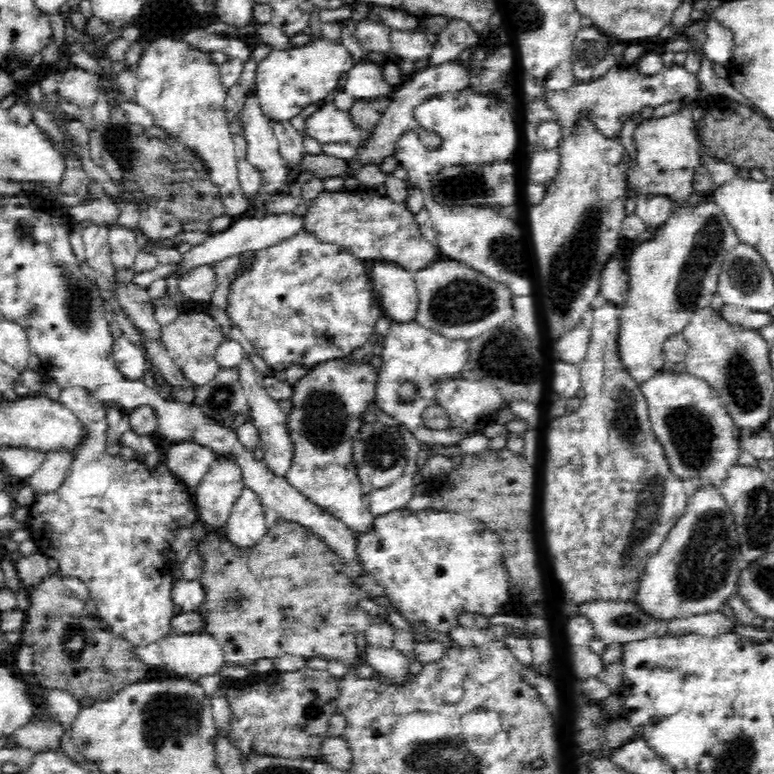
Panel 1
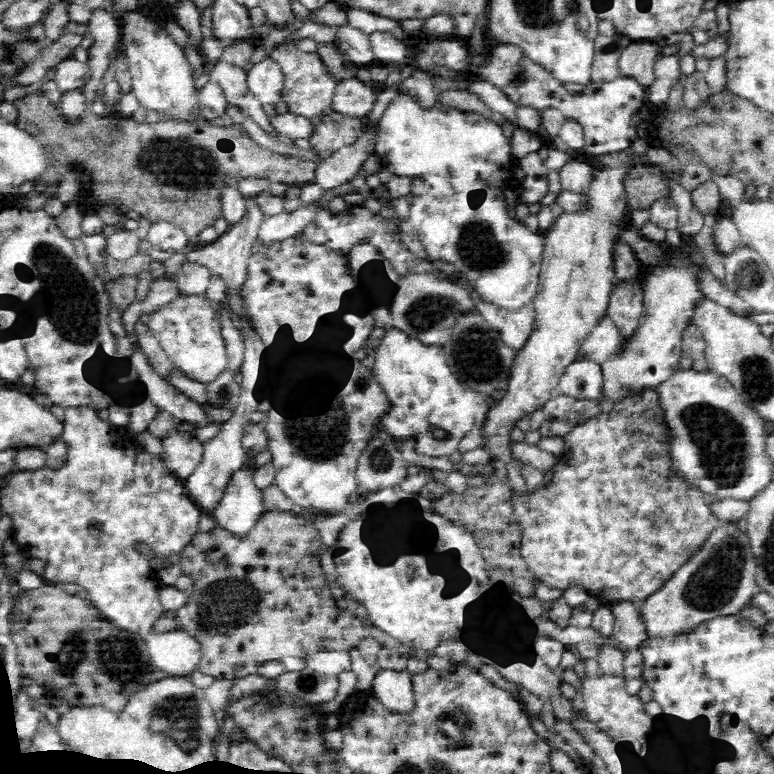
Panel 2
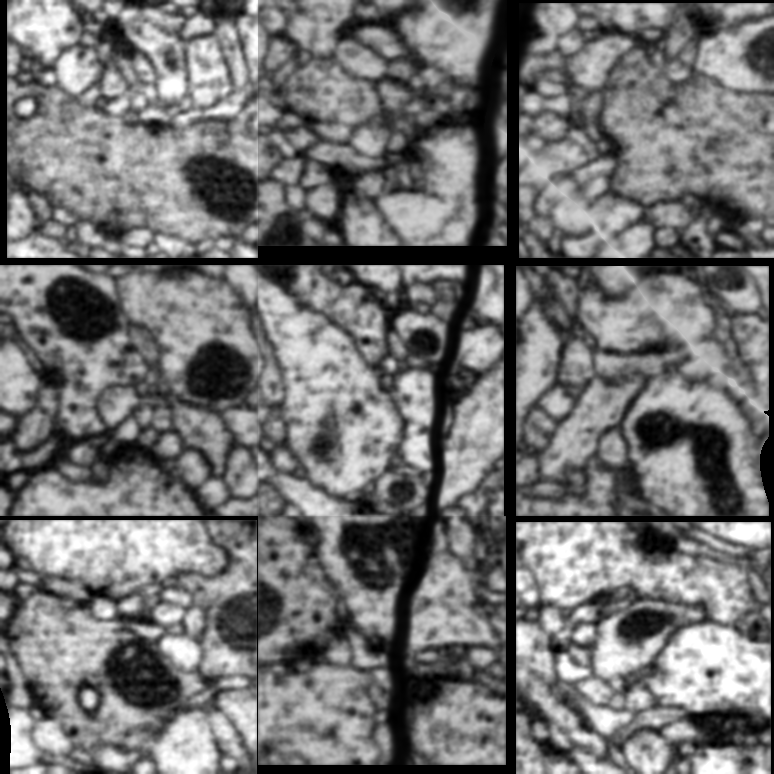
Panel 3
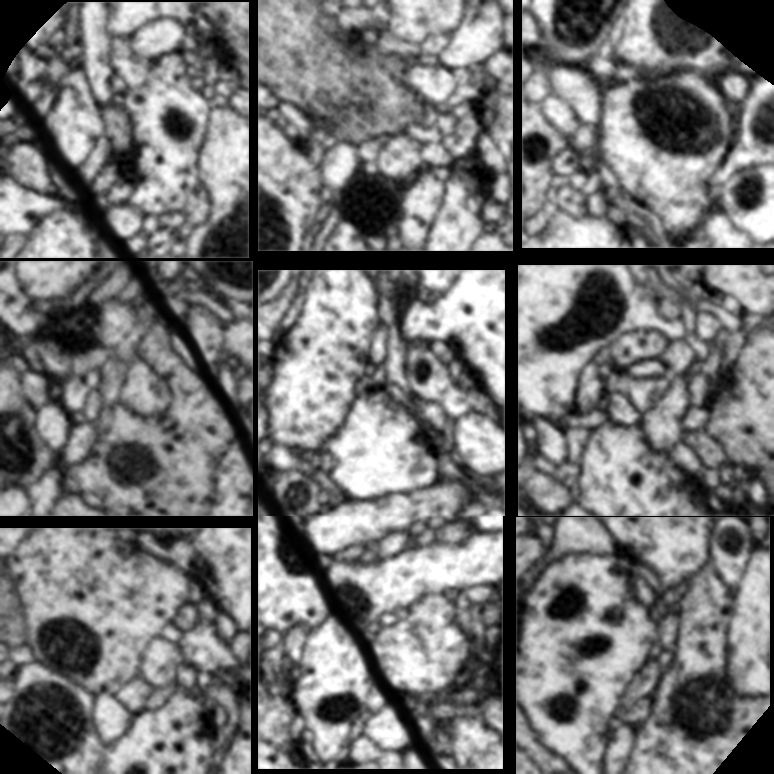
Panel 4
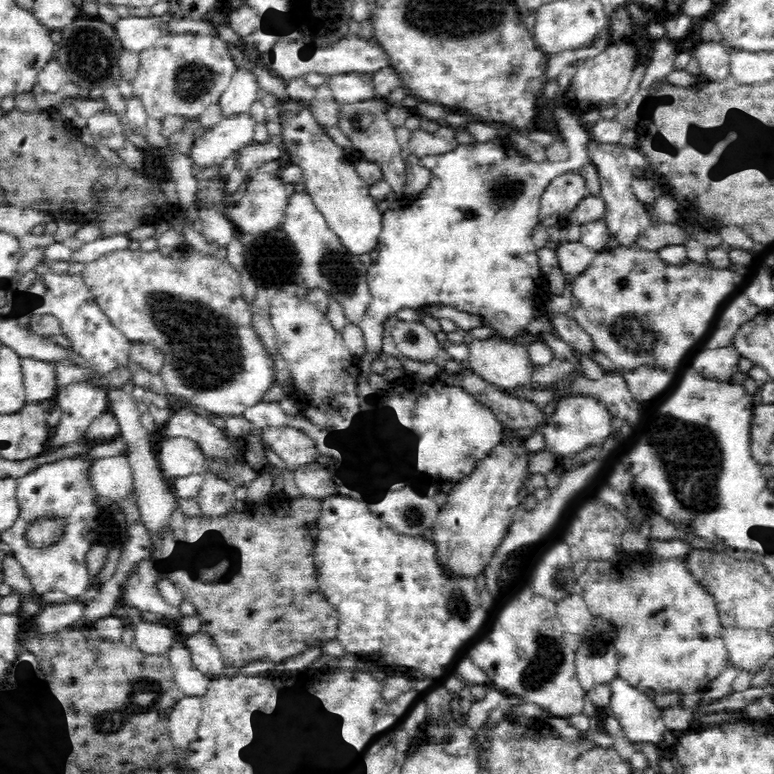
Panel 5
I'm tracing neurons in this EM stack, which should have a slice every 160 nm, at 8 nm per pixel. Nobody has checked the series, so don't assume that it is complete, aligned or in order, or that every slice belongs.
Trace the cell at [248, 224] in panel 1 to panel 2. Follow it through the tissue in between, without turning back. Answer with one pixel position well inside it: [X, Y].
[284, 226]

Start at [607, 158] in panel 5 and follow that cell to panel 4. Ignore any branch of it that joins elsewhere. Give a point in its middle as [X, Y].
[661, 425]

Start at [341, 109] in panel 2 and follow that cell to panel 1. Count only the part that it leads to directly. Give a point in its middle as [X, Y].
[366, 82]

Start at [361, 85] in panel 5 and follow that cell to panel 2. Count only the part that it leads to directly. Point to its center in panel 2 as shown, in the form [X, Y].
[357, 44]

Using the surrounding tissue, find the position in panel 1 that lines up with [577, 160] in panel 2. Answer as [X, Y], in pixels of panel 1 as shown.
[560, 162]

